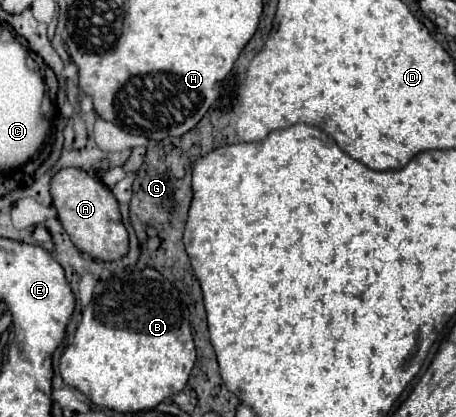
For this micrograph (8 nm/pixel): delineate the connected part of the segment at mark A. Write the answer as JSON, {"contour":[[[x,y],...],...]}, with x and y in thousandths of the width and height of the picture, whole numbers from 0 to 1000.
{"contour":[[[132,405],[110,434],[114,492],[158,583],[215,626],[254,626],[281,607],[281,554],[268,535],[259,482],[246,458],[180,405]]]}

